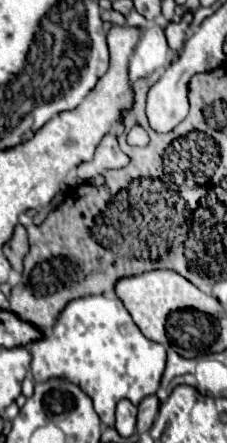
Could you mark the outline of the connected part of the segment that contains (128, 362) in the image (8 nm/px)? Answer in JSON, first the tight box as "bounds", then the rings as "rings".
{"bounds":[28,295,166,427],"rings":[[[88,295],[72,299],[58,315],[52,331],[46,333],[42,339],[28,343],[28,351],[32,355],[30,373],[34,375],[36,383],[48,379],[64,379],[78,385],[92,399],[94,409],[106,427],[114,427],[114,409],[120,399],[128,399],[134,405],[138,405],[144,397],[154,395],[158,391],[166,365],[164,345],[146,339],[132,321],[132,317],[128,315],[128,311],[124,309],[124,305],[120,303],[120,299],[116,297],[108,299],[108,295]]]}

